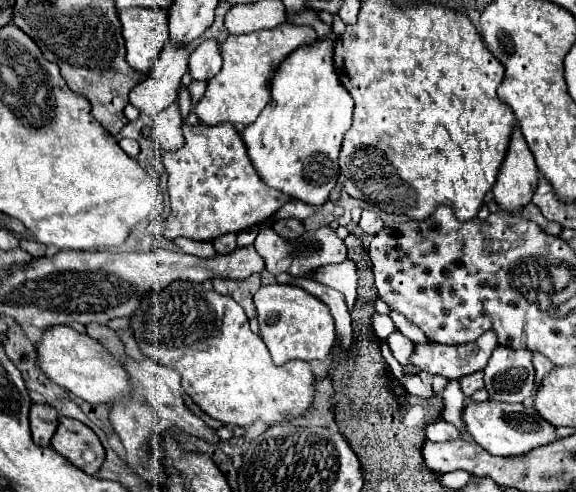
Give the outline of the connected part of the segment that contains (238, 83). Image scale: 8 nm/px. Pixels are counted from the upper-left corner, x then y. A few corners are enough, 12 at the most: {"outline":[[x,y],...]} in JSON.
{"outline":[[311,26],[231,34],[193,112],[209,126],[251,124],[271,78]]}

